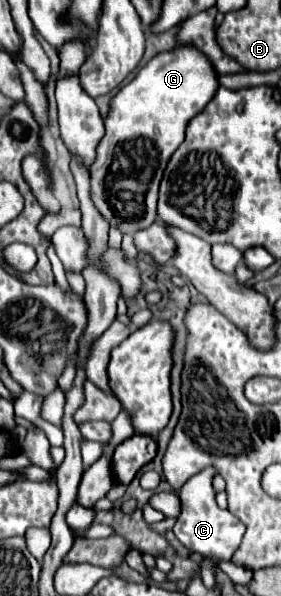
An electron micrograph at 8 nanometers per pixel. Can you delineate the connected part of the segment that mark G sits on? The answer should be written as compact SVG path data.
M183 44L169 52L157 54L147 62L137 76L125 84L119 94L111 100L109 116L105 118L105 136L97 146L97 158L91 166L91 194L99 212L107 218L109 224L117 226L123 234L135 234L137 230L149 228L157 218L157 190L163 176L163 170L171 154L179 148L187 122L199 114L209 100L217 94L219 80L213 64L207 56L193 44Z

